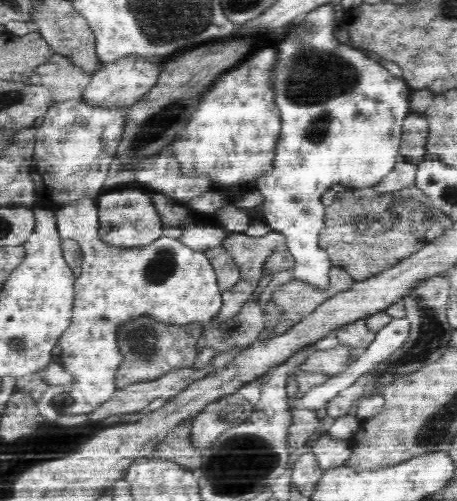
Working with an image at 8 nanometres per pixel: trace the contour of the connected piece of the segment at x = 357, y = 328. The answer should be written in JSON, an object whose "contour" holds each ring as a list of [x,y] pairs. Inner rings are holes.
{"contour":[[[365,320],[346,325],[345,328],[335,331],[335,334],[339,345],[349,348],[349,357],[345,361],[345,367],[349,367],[365,354],[376,336],[376,332],[365,327]]]}

